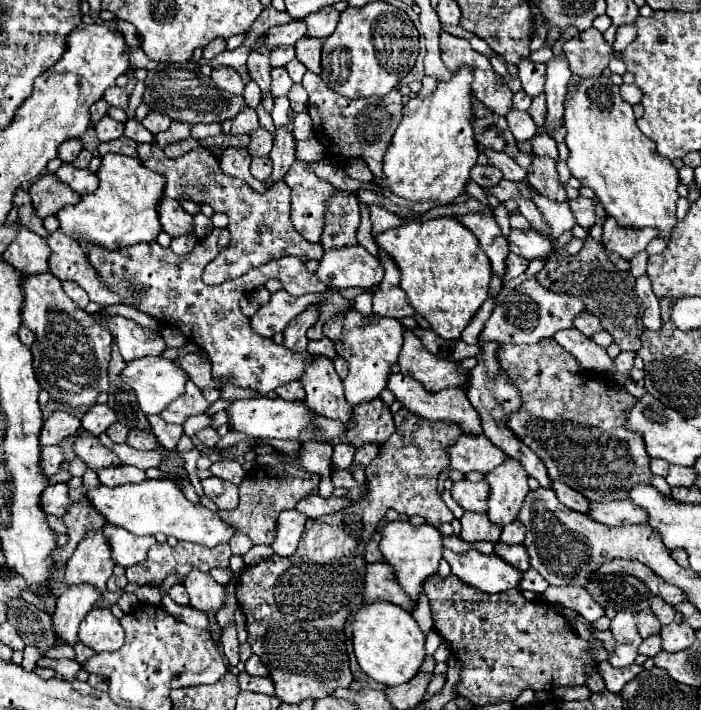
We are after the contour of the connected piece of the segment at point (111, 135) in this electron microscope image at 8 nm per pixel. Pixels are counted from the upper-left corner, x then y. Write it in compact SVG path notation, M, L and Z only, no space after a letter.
M105 116L103 120L99 120L95 124L95 132L97 132L97 138L101 142L109 142L109 140L115 140L115 138L123 136L123 124L115 122L111 116Z

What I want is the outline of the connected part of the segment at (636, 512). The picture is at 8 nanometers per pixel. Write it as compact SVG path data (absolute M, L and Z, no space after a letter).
M613 500L607 504L591 502L589 516L605 526L647 524L647 510L643 510L643 506L633 506L631 500Z

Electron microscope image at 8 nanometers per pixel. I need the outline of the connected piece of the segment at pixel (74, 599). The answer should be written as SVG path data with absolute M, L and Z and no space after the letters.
M69 586L57 598L53 628L63 642L67 642L69 646L75 646L79 624L85 618L85 614L93 608L93 604L99 600L99 596L101 594L93 586Z

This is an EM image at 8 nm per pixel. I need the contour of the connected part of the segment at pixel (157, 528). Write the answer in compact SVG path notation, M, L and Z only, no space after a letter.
M145 480L139 484L123 484L115 488L97 486L87 492L89 502L105 516L109 524L121 526L137 536L155 536L157 532L165 536L175 536L177 540L187 540L213 548L235 536L233 526L225 524L217 512L211 512L203 504L189 502L183 492L171 480Z

